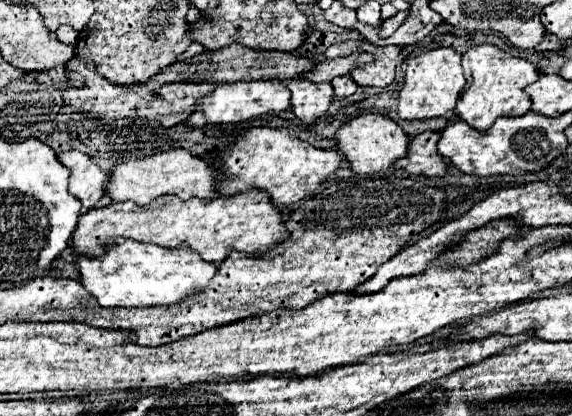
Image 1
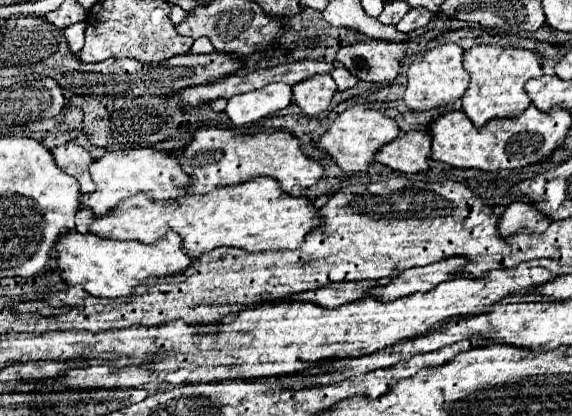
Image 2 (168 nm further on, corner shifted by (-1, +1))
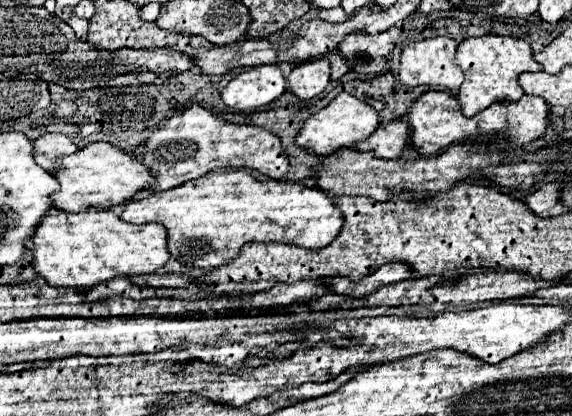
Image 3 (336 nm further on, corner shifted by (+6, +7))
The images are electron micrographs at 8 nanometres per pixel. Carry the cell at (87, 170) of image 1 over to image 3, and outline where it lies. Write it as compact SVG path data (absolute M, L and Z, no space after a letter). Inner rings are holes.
M46 133L42 137L38 137L36 141L32 141L34 145L34 161L46 169L46 171L54 171L56 169L56 159L60 155L72 155L78 151L78 147L72 143L70 137L60 135L60 133Z

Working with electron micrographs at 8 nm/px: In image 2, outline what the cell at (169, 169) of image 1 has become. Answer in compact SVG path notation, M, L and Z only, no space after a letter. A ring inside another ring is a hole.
M143 147L127 149L127 151L119 151L119 153L105 153L101 159L91 163L89 173L91 173L97 189L89 195L81 195L81 207L91 207L95 211L95 215L103 215L103 213L111 211L123 199L133 197L137 193L145 193L147 197L151 197L155 201L167 201L167 199L181 197L187 193L187 187L193 181L183 171L177 157L173 157L165 151L143 149Z

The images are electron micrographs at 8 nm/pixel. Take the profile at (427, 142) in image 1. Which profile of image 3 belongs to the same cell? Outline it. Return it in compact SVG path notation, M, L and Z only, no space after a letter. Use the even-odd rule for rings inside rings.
M390 121L390 123L380 123L380 127L362 143L356 143L354 147L358 151L372 151L380 159L398 159L402 157L402 151L408 141L408 123L404 121Z

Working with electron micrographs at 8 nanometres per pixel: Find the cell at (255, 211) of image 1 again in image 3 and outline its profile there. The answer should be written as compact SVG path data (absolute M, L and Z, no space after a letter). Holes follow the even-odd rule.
M212 171L180 187L130 201L122 213L128 223L162 223L172 235L168 251L188 269L214 269L236 259L250 241L276 241L322 249L340 233L344 217L334 199L320 189L292 181L274 181L248 171Z

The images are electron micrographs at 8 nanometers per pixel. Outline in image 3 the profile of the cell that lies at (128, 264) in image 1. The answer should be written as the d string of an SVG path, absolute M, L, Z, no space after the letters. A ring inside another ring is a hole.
M88 209L82 213L58 213L46 215L32 235L34 243L34 269L52 287L94 287L100 281L114 277L130 277L140 273L154 273L170 259L166 251L166 229L160 223L132 225L122 221L110 209Z

